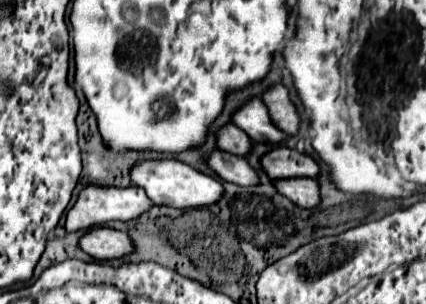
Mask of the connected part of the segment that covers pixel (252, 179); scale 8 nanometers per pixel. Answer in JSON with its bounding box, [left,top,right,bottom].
[206,149,258,185]

